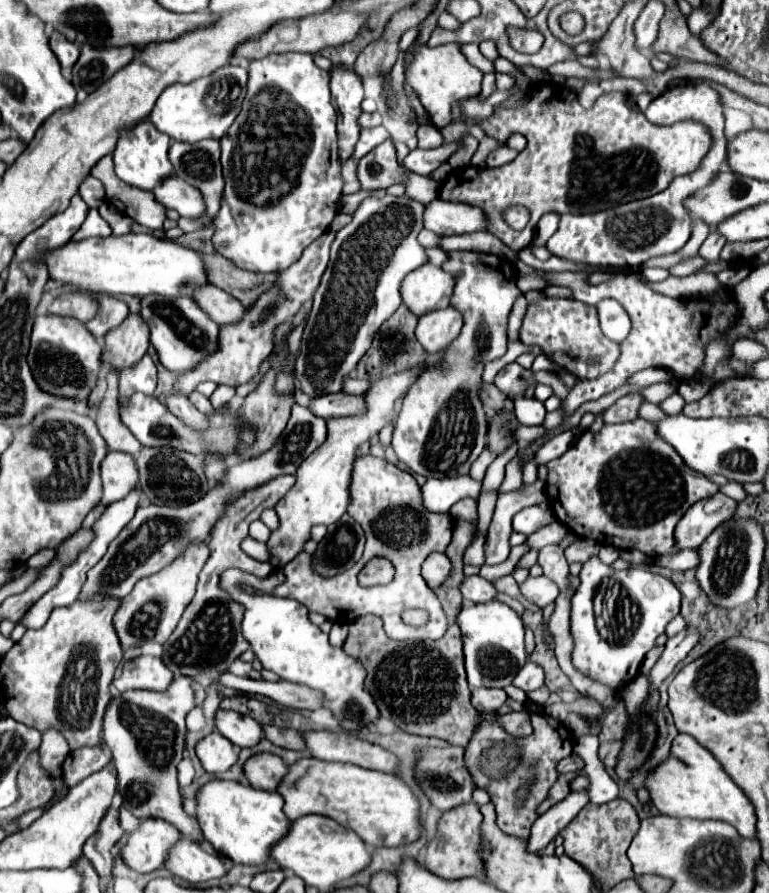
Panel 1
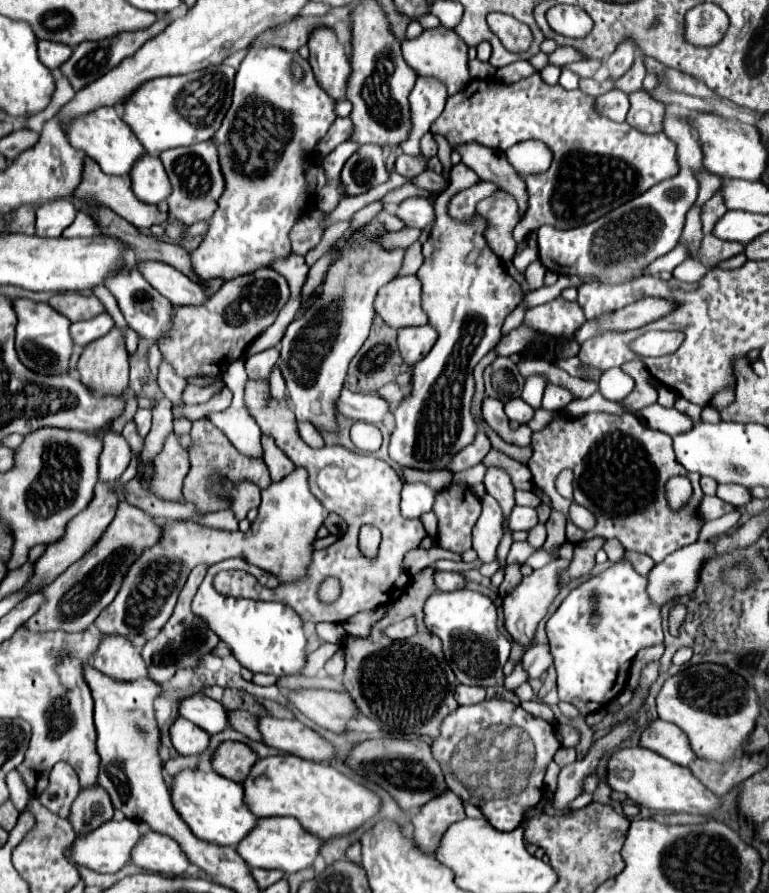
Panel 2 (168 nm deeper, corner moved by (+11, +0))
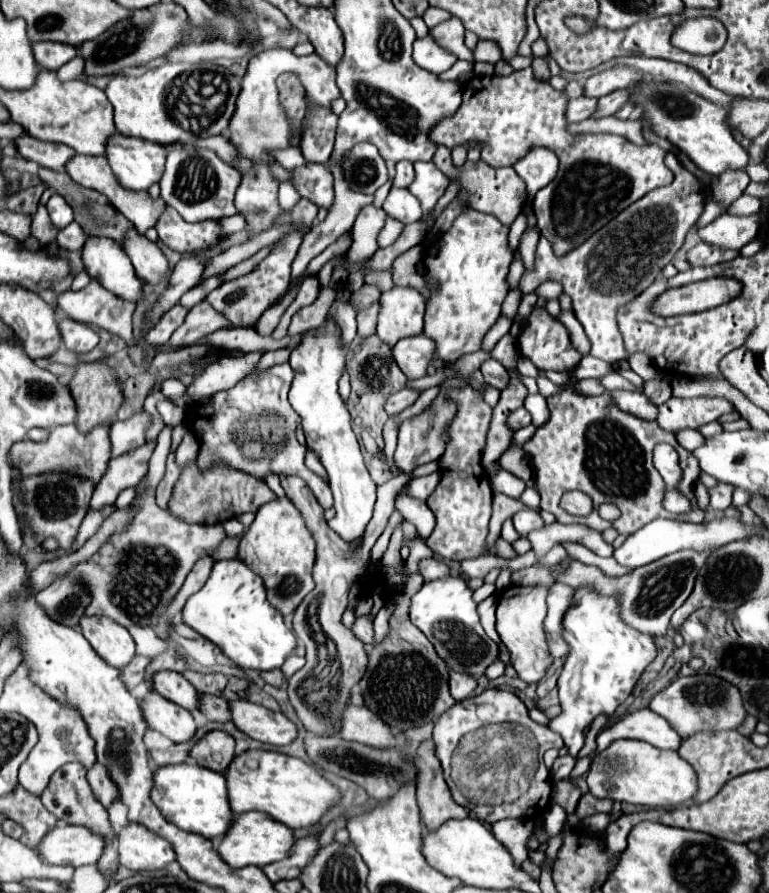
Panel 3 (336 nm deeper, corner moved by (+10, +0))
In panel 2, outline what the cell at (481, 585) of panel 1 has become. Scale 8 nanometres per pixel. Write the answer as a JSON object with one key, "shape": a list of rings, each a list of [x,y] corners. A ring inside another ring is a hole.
{"shape":[[[436,572],[434,582],[436,582],[436,588],[442,592],[450,592],[450,590],[458,590],[466,586],[464,576],[458,572]]]}

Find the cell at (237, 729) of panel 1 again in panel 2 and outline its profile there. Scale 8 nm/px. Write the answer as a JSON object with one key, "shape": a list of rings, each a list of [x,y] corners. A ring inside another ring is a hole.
{"shape":[[[202,692],[182,698],[178,712],[186,720],[190,720],[196,726],[200,726],[202,730],[206,730],[208,734],[216,734],[228,726],[228,714],[226,714],[224,706],[220,706],[220,702],[204,696]]]}

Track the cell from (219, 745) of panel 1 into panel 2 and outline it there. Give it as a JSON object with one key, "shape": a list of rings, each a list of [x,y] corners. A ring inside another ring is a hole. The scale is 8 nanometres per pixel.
{"shape":[[[178,716],[174,720],[174,724],[170,726],[172,746],[176,748],[178,754],[184,754],[184,756],[192,756],[192,754],[204,752],[206,746],[208,746],[208,738],[210,736],[204,730],[200,730],[196,724],[188,722],[182,716]]]}

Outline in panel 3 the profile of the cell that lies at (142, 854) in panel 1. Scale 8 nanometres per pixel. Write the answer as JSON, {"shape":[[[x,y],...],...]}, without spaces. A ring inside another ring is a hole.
{"shape":[[[55,826],[39,844],[39,856],[49,864],[61,866],[95,866],[105,850],[105,838],[93,834],[93,830],[85,826]]]}

